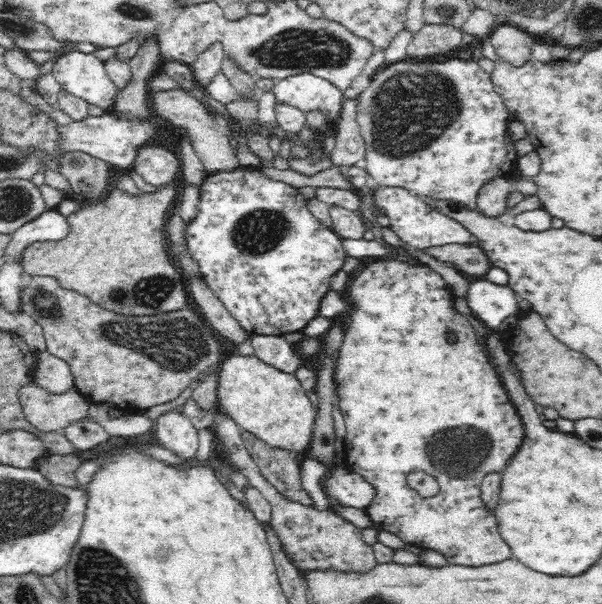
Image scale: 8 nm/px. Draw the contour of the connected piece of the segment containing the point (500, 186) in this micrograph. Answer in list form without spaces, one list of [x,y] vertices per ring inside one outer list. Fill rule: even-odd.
[[[498,177],[495,181],[482,187],[478,199],[476,199],[477,210],[486,217],[498,217],[502,215],[506,207],[507,198],[512,191],[524,196],[534,195],[536,189],[528,177],[521,180],[504,180]]]

